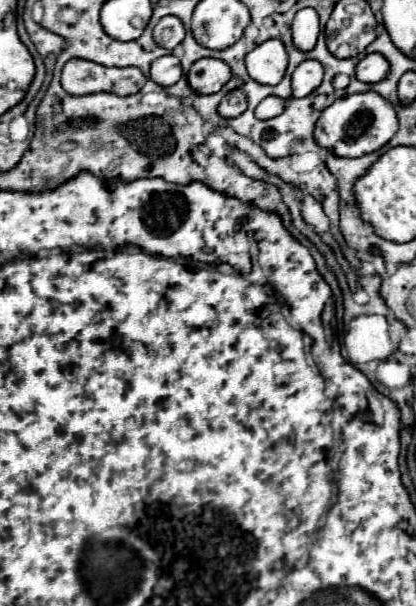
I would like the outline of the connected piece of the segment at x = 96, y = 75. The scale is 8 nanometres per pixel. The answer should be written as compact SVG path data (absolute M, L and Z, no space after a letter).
M72 58L62 68L62 88L68 94L112 92L118 96L136 94L146 84L138 68L108 68L90 60Z

